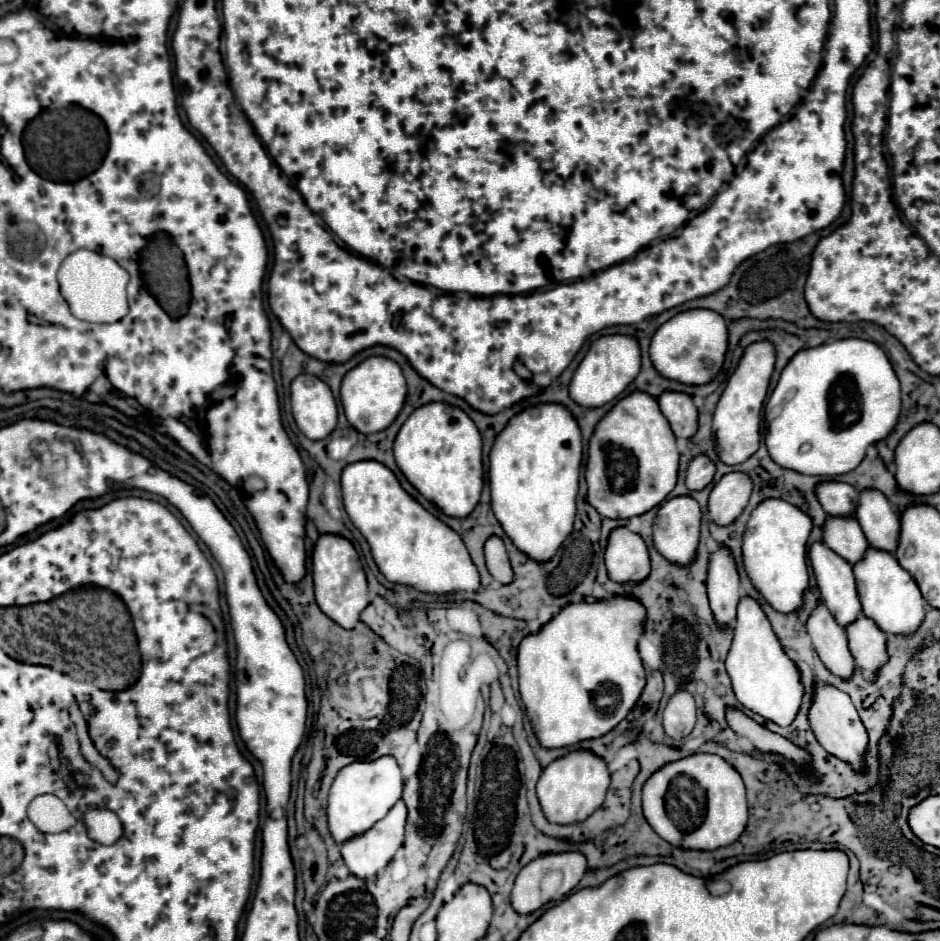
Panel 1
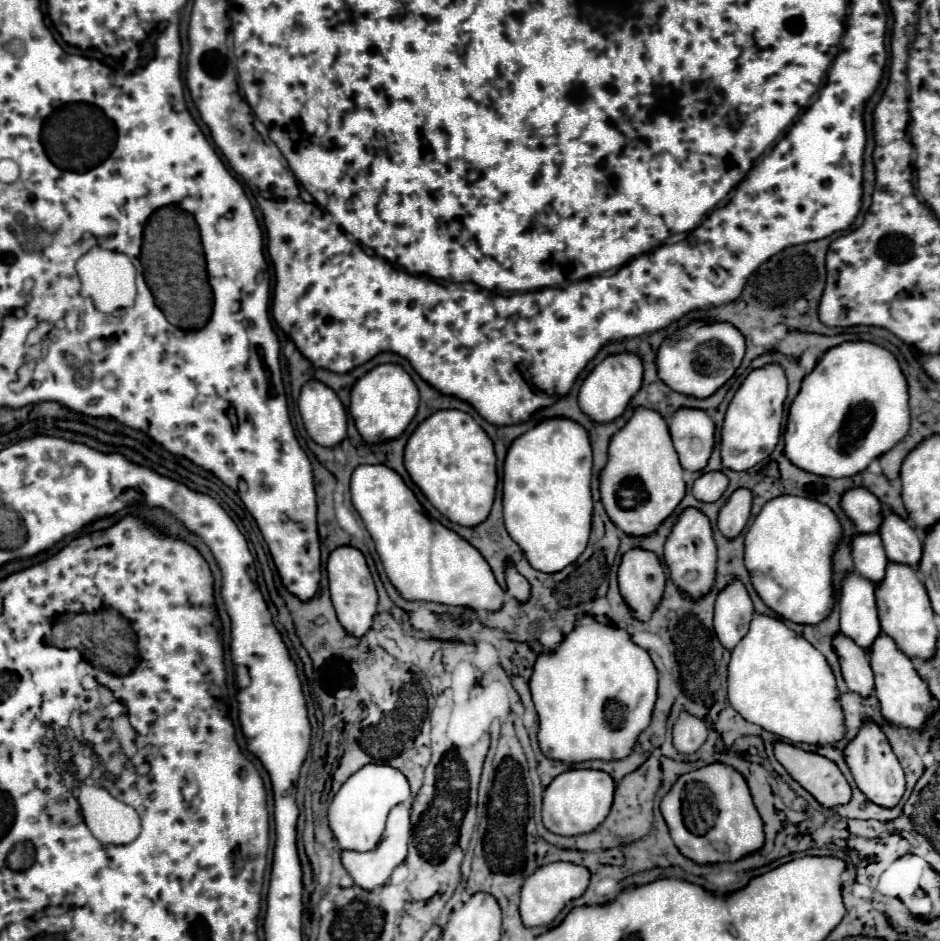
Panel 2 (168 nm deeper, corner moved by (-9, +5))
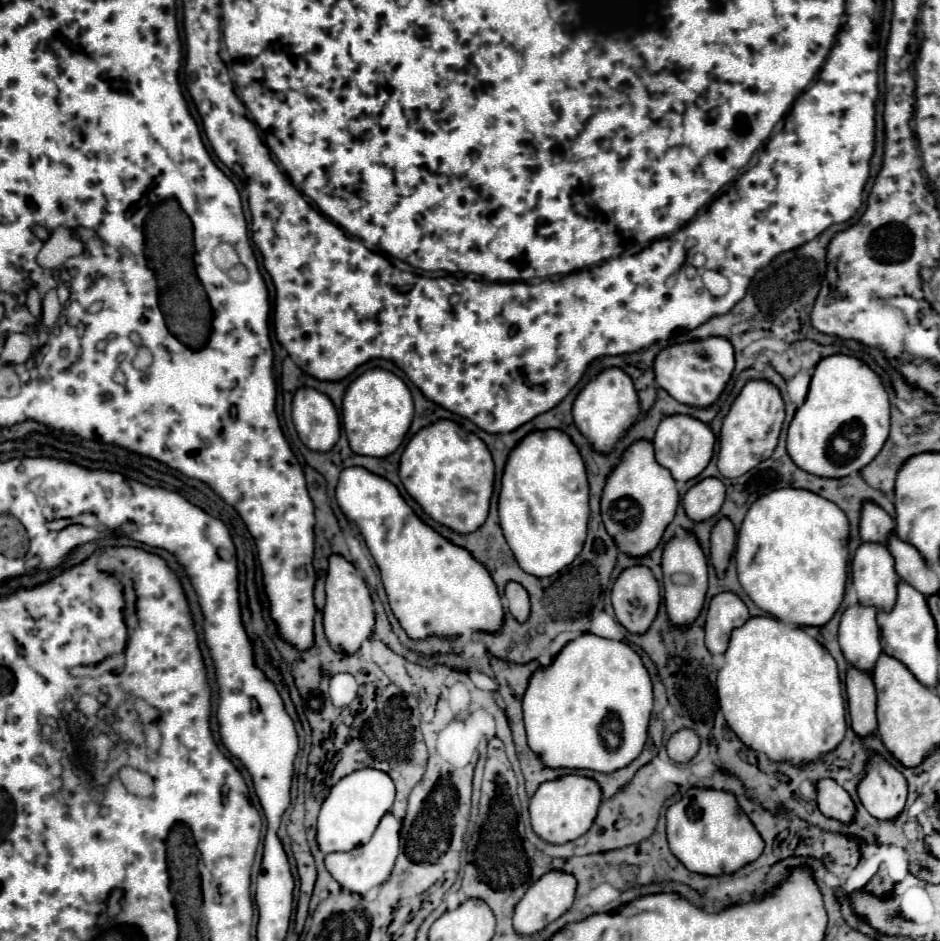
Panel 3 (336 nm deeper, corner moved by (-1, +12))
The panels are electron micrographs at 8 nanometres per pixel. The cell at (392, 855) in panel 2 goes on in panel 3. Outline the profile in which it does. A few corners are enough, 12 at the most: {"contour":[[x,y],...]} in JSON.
{"contour":[[386,813],[372,839],[324,857],[350,893],[384,883],[400,853],[400,823]]}

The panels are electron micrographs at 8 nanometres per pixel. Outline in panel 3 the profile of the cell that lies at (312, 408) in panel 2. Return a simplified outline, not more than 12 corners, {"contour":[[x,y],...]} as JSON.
{"contour":[[302,387],[292,421],[310,451],[326,453],[340,437],[332,401]]}

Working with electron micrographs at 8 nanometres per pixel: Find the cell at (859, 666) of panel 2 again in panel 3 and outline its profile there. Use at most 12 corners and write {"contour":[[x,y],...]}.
{"contour":[[848,667],[846,695],[854,733],[874,735],[876,687]]}

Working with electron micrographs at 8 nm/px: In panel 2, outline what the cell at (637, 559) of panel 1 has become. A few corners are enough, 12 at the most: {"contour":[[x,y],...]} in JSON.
{"contour":[[628,550],[618,586],[640,620],[662,598],[666,574],[650,550]]}

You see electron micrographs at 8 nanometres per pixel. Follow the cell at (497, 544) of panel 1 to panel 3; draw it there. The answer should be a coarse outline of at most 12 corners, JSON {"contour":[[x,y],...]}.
{"contour":[[520,583],[506,585],[508,613],[524,623],[530,599]]}

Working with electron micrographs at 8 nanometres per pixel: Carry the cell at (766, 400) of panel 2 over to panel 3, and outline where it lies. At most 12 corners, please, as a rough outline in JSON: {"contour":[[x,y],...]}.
{"contour":[[750,381],[722,423],[718,469],[736,479],[772,457],[780,391]]}

